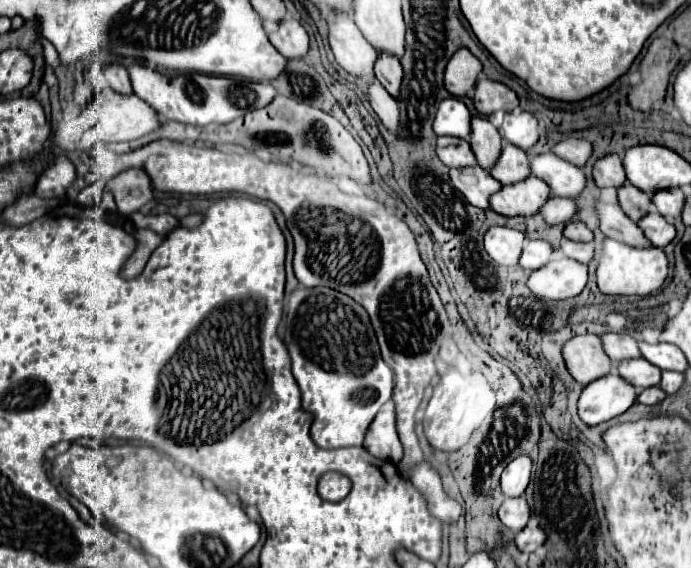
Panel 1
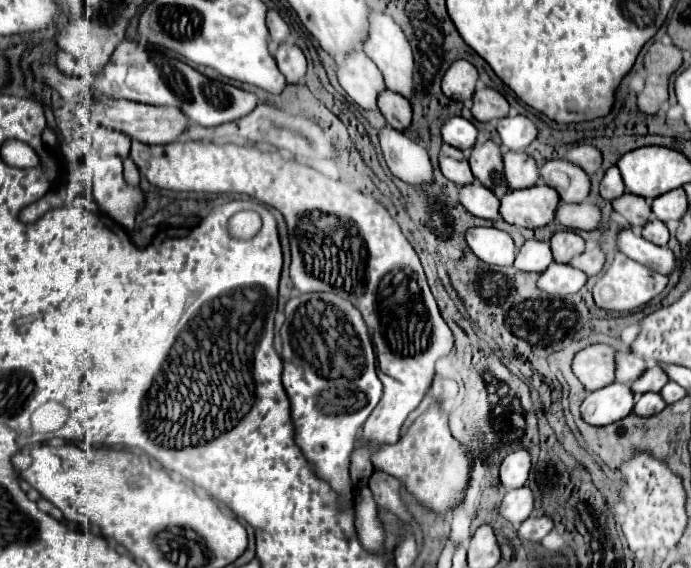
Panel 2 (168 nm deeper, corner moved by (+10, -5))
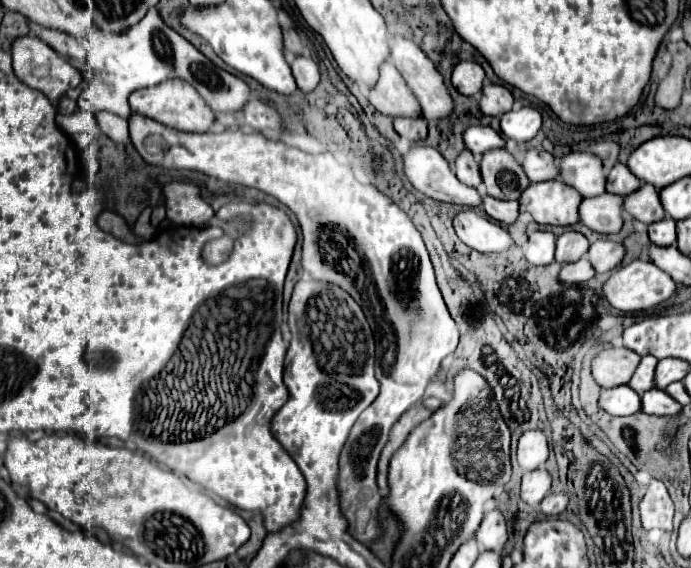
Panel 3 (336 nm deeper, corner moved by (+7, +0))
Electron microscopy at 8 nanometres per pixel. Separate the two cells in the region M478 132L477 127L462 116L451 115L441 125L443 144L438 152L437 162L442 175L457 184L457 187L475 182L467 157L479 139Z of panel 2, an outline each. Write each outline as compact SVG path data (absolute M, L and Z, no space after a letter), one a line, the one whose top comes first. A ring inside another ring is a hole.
M453 115L444 119L440 128L443 143L455 146L455 148L459 148L459 150L464 151L466 154L479 139L478 132L477 127L471 121L469 122L469 120L462 116Z
M446 143L441 144L438 152L437 162L442 175L457 184L457 187L475 182L467 157L464 151Z

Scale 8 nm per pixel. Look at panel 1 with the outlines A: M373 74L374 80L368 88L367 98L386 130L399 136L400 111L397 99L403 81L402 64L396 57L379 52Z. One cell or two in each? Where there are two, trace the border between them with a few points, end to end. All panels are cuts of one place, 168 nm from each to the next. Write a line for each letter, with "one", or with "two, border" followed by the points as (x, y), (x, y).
A: two, border (374, 77), (385, 89), (396, 100)

